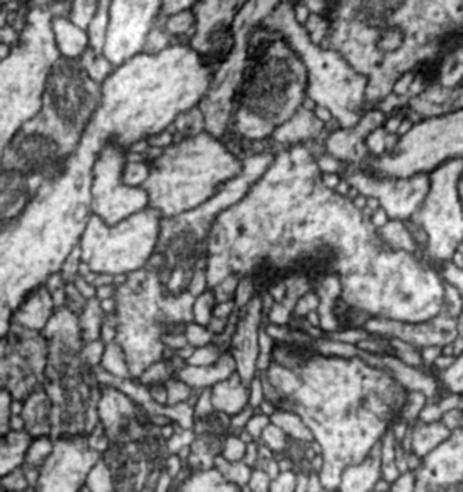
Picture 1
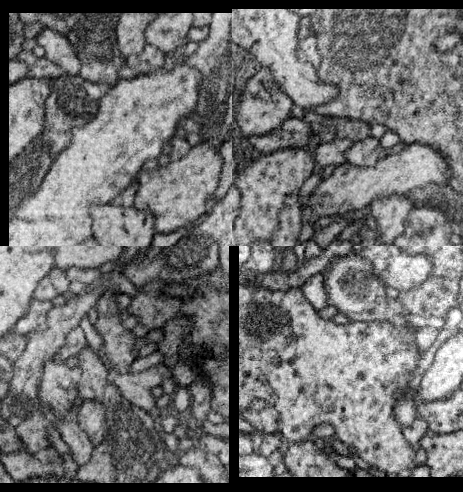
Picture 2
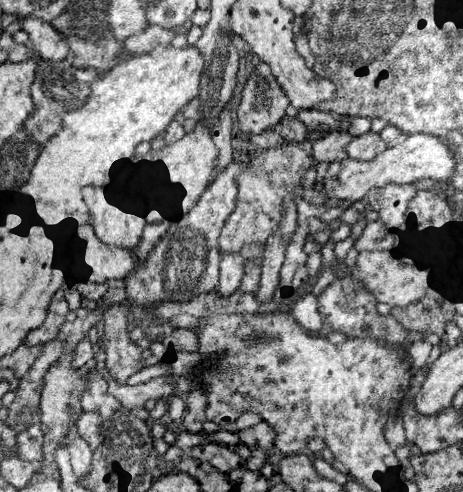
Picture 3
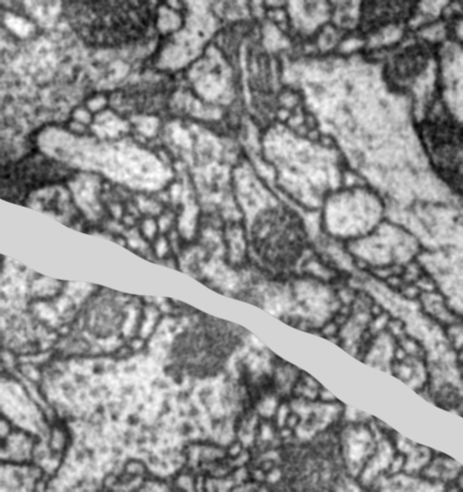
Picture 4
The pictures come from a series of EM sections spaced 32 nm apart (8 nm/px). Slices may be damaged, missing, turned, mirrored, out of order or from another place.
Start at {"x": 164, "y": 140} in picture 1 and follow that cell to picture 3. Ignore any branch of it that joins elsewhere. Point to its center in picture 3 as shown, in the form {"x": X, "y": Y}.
{"x": 174, "y": 132}

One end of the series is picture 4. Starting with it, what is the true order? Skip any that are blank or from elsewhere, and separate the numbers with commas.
4, 2, 3, 1

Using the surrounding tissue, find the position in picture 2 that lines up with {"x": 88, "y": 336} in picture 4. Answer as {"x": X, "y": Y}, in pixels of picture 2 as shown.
{"x": 371, "y": 300}

